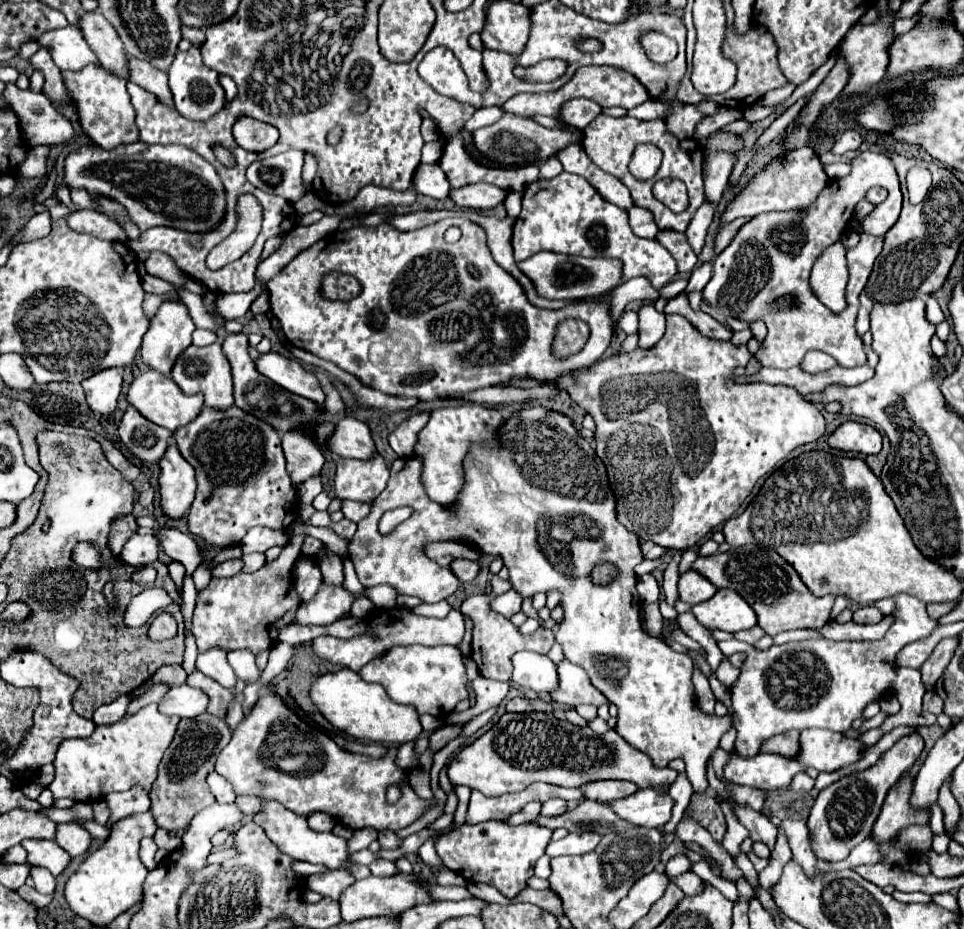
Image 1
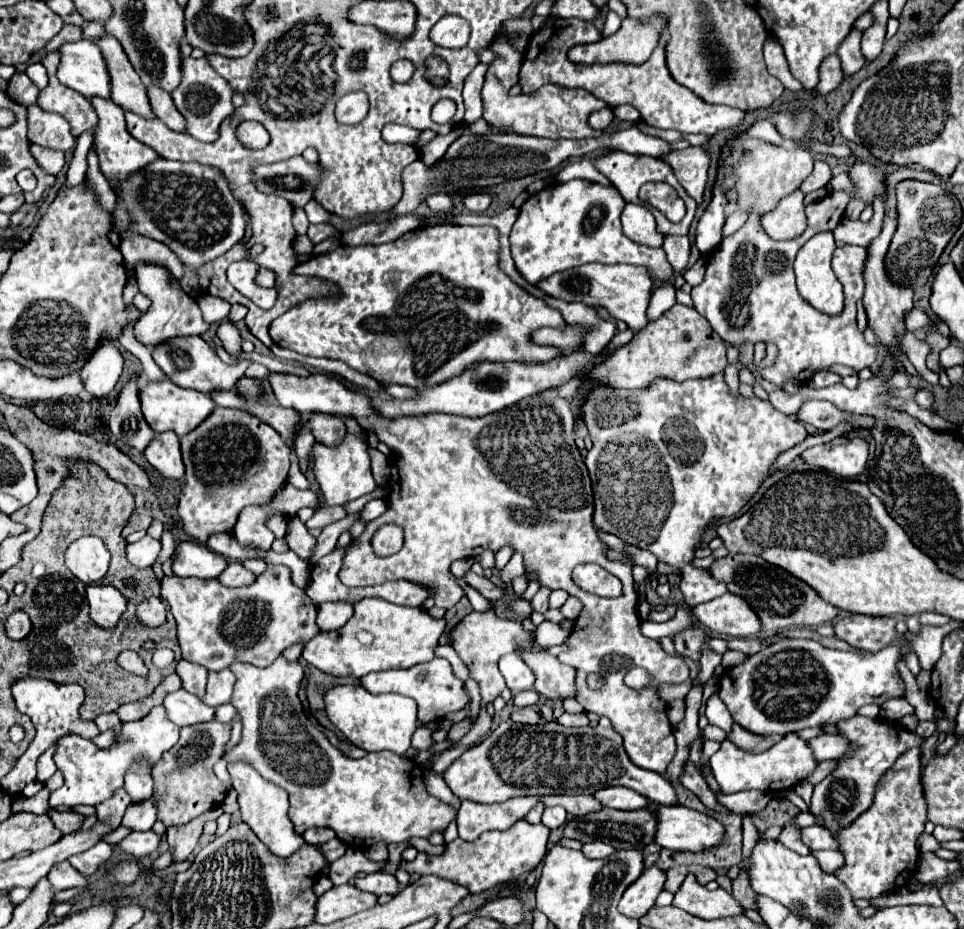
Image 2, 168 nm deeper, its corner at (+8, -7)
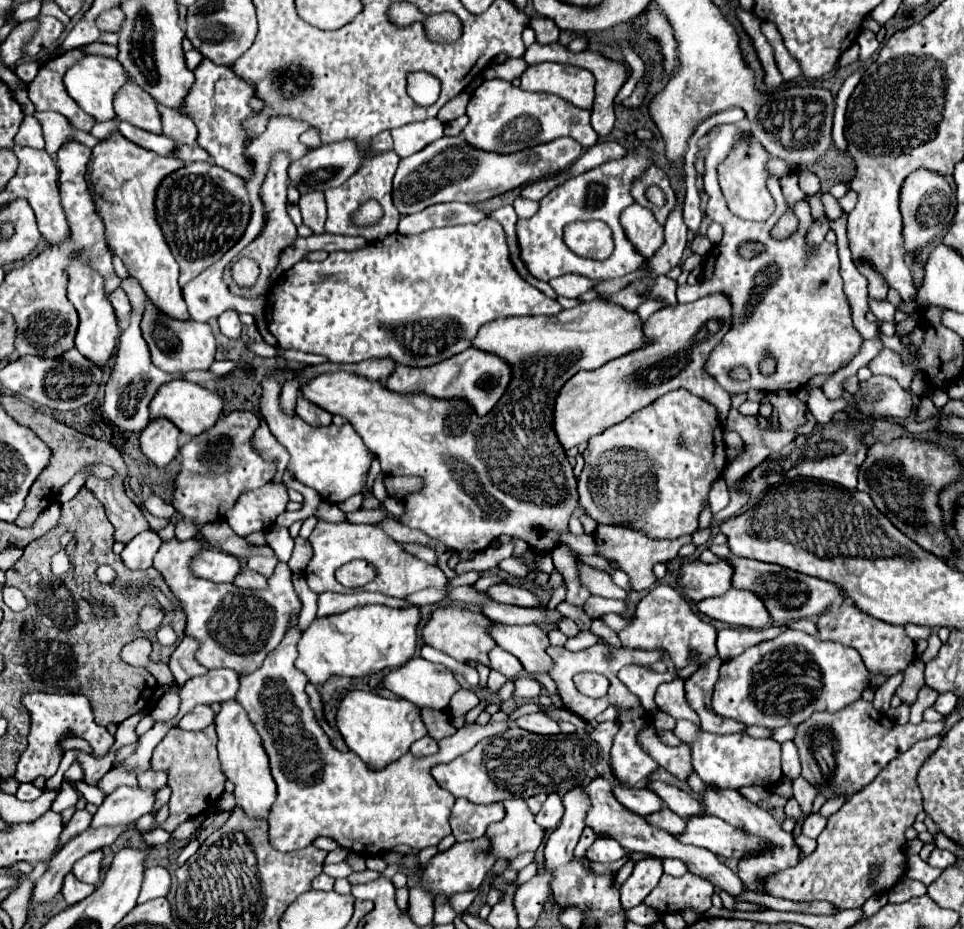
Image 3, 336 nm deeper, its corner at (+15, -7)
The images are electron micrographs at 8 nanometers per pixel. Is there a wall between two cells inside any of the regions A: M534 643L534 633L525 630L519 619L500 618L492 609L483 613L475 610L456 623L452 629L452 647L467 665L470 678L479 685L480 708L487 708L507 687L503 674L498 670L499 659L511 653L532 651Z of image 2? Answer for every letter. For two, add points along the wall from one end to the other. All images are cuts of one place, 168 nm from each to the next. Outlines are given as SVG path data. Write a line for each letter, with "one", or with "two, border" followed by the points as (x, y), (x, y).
A: one

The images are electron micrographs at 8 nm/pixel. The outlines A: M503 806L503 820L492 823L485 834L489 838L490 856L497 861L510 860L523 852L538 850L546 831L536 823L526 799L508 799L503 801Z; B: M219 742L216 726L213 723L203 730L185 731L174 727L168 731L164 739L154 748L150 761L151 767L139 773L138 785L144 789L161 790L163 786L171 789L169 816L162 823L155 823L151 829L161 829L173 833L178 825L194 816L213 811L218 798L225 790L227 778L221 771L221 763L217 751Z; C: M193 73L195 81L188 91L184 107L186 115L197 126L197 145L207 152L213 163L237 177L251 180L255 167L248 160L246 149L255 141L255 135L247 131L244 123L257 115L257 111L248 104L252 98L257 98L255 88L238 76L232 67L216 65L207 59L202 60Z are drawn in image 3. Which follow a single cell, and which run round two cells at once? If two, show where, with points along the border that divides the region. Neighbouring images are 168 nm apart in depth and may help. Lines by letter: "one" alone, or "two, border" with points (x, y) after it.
A: one
B: two, border (150, 767), (164, 769), (167, 772), (167, 785)
C: one

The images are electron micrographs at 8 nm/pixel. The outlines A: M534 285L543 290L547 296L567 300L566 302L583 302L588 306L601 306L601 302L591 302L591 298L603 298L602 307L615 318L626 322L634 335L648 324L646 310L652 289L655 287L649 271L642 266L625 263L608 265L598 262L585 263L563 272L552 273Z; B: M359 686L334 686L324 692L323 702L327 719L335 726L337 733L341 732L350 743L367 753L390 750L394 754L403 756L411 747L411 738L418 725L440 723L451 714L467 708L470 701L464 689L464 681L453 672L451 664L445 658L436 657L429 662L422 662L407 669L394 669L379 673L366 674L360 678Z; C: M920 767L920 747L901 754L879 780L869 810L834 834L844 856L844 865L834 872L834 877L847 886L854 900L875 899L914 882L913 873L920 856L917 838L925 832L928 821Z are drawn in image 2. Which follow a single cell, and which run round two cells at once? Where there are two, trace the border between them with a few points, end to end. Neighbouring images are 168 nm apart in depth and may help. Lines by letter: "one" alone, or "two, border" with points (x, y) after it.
A: one
B: two, border (360, 685), (373, 694), (392, 692), (410, 697), (416, 704), (416, 718), (419, 723)
C: one

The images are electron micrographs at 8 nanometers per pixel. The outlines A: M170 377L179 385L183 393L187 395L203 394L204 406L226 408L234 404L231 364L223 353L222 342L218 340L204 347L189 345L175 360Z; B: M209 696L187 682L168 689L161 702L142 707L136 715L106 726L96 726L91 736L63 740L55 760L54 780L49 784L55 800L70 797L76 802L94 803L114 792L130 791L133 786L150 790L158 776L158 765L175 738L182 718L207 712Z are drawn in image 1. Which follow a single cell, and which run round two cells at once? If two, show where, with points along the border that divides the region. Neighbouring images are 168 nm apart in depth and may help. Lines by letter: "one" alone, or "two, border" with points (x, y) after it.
A: one
B: two, border (158, 704), (157, 707), (164, 714), (178, 715), (181, 718)

